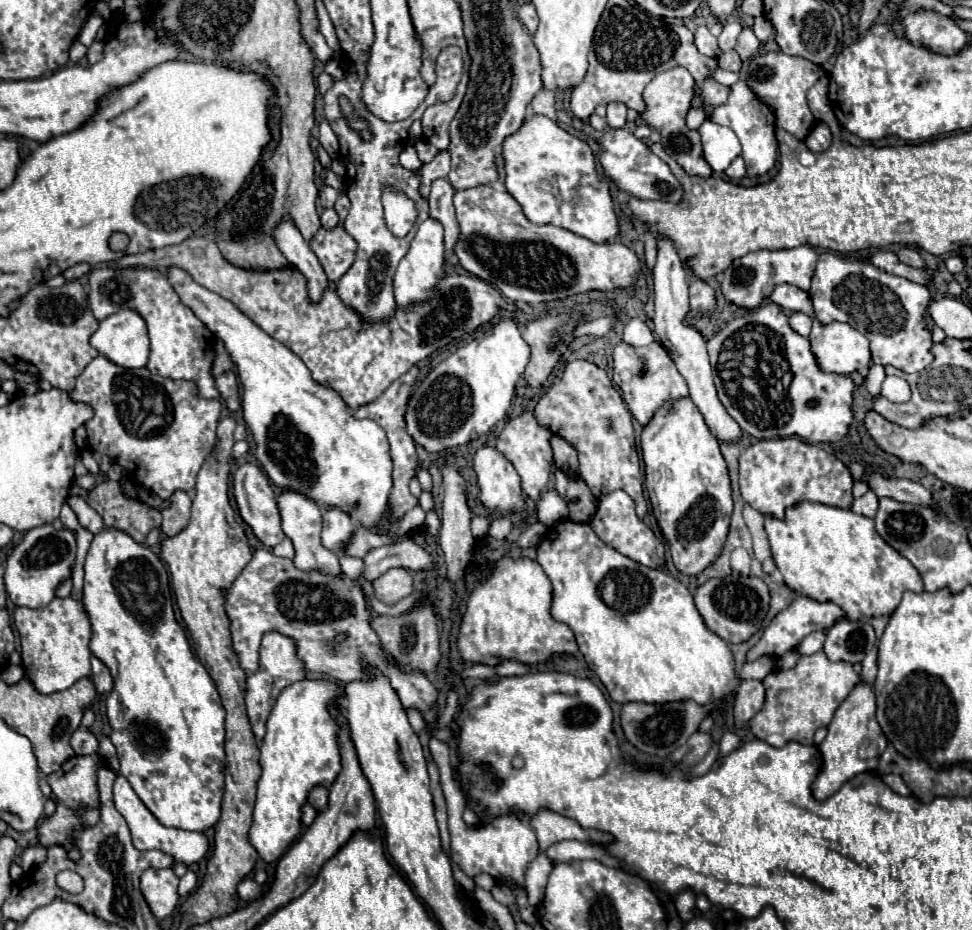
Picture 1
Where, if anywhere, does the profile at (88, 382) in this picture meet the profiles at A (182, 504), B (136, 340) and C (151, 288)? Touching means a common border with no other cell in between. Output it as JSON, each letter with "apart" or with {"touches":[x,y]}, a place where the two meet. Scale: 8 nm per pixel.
{"A":{"touches":[180,489]},"B":{"touches":[119,364]},"C":{"touches":[184,379]}}

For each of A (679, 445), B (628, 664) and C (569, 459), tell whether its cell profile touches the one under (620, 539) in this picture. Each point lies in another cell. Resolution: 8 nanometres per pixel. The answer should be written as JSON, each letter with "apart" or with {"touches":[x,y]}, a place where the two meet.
{"A":{"touches":[667,552]},"B":{"touches":[621,552]},"C":{"touches":[595,511]}}

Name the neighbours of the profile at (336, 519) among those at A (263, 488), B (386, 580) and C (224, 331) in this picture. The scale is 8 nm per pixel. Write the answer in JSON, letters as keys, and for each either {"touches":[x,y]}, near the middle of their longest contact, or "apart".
{"A":"apart","B":"apart","C":{"touches":[344,511]}}

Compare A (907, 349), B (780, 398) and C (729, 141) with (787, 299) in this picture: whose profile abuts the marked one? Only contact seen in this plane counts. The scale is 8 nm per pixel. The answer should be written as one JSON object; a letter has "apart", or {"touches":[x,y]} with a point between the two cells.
{"A":{"touches":[812,304]},"B":{"touches":[775,304]},"C":"apart"}

